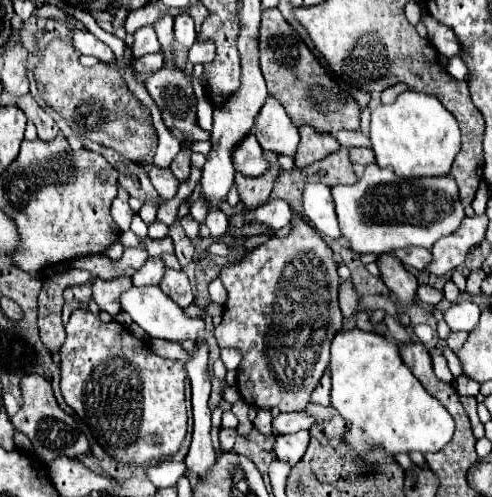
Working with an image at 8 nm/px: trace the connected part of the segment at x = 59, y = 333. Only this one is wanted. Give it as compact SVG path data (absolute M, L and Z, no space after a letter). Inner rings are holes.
M68 270L64 274L52 274L44 278L44 288L38 296L38 328L40 338L46 348L56 354L64 344L64 324L62 324L62 292L70 284L80 284L92 276L86 270Z

